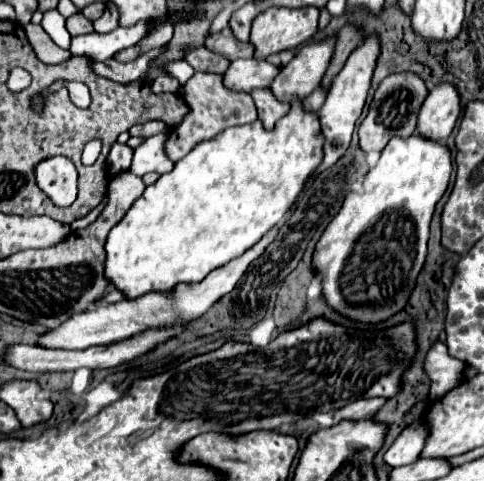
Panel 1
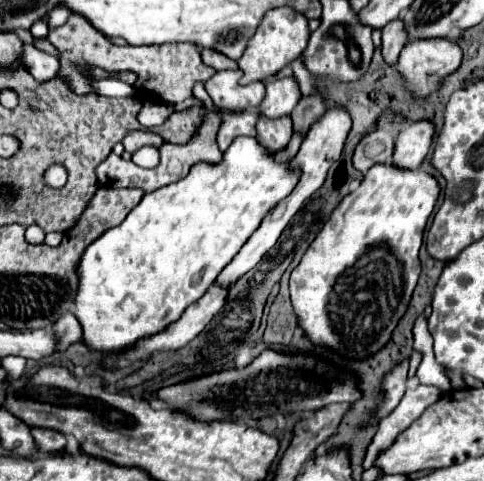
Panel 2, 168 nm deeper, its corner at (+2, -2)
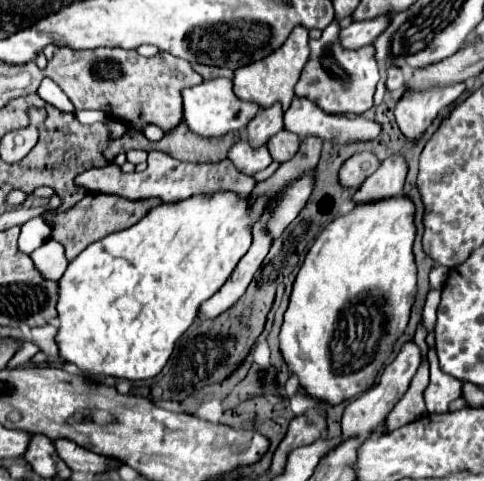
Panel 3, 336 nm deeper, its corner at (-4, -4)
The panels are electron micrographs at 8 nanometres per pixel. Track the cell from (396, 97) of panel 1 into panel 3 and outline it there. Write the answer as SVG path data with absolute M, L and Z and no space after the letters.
M361 152L361 154L355 154L353 156L353 162L351 158L341 166L339 170L339 178L341 178L341 184L343 186L359 186L363 184L363 180L367 176L371 176L375 170L379 168L379 158L371 152Z

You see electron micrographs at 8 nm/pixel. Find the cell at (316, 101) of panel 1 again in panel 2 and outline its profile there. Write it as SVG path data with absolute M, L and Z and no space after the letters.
M295 134L295 136L292 136L287 147L276 154L276 161L278 163L282 163L293 159L297 154L302 141L303 138L301 138L301 136L297 136L297 134Z

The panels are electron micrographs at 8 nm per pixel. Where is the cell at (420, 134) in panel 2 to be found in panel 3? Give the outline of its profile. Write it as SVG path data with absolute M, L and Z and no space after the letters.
M393 154L387 160L383 160L379 170L363 182L353 202L371 202L387 196L397 196L403 192L405 180L407 180L407 160L403 154Z

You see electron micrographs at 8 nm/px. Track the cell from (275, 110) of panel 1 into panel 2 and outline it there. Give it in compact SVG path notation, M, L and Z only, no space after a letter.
M259 116L257 136L259 136L259 144L265 146L267 150L273 150L273 152L283 150L293 136L291 118L285 116L285 118L277 118L277 120L269 122L269 118Z

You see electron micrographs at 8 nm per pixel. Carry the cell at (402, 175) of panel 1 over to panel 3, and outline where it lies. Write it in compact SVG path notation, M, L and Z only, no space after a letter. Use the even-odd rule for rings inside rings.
M391 196L379 202L357 204L347 216L333 220L315 240L295 278L285 322L281 326L281 352L289 370L313 398L329 404L351 400L373 386L395 342L403 336L417 294L417 266L413 242L417 236L415 204L409 196ZM351 304L369 304L375 312L343 312Z

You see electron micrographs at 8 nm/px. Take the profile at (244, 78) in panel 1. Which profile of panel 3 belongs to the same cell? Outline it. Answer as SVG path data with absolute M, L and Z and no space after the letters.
M229 78L203 80L199 86L183 90L183 108L183 120L187 122L189 130L193 130L199 136L223 136L231 130L241 130L261 110L257 108L257 104L251 104L249 100L239 100L239 96L235 96L233 92L233 80Z

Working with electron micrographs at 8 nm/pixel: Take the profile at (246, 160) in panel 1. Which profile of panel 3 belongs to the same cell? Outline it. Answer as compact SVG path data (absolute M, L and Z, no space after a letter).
M219 192L219 196L191 196L191 200L183 200L181 204L159 204L155 208L151 208L149 216L143 216L143 220L139 220L135 226L125 228L117 234L109 234L103 240L97 240L95 244L87 246L65 270L65 274L59 280L59 304L57 304L57 312L59 312L59 334L57 334L57 344L59 344L59 356L67 362L77 364L81 370L89 372L89 378L97 378L99 374L107 374L107 376L115 376L115 378L127 378L127 380L145 380L145 378L153 378L157 376L163 366L167 364L169 356L173 354L175 342L183 336L183 332L193 324L199 306L211 298L229 278L229 274L233 272L235 264L245 256L247 248L251 246L251 228L257 220L261 220L265 208L269 202L269 194L257 196L255 200L251 200L251 196L243 196L243 200L239 200L239 196L235 196L235 192Z

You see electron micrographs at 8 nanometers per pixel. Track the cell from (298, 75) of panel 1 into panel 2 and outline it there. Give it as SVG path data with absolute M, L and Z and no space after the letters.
M281 78L265 84L265 98L259 104L259 114L275 120L281 116L289 116L293 106L301 100L299 84L293 78Z

